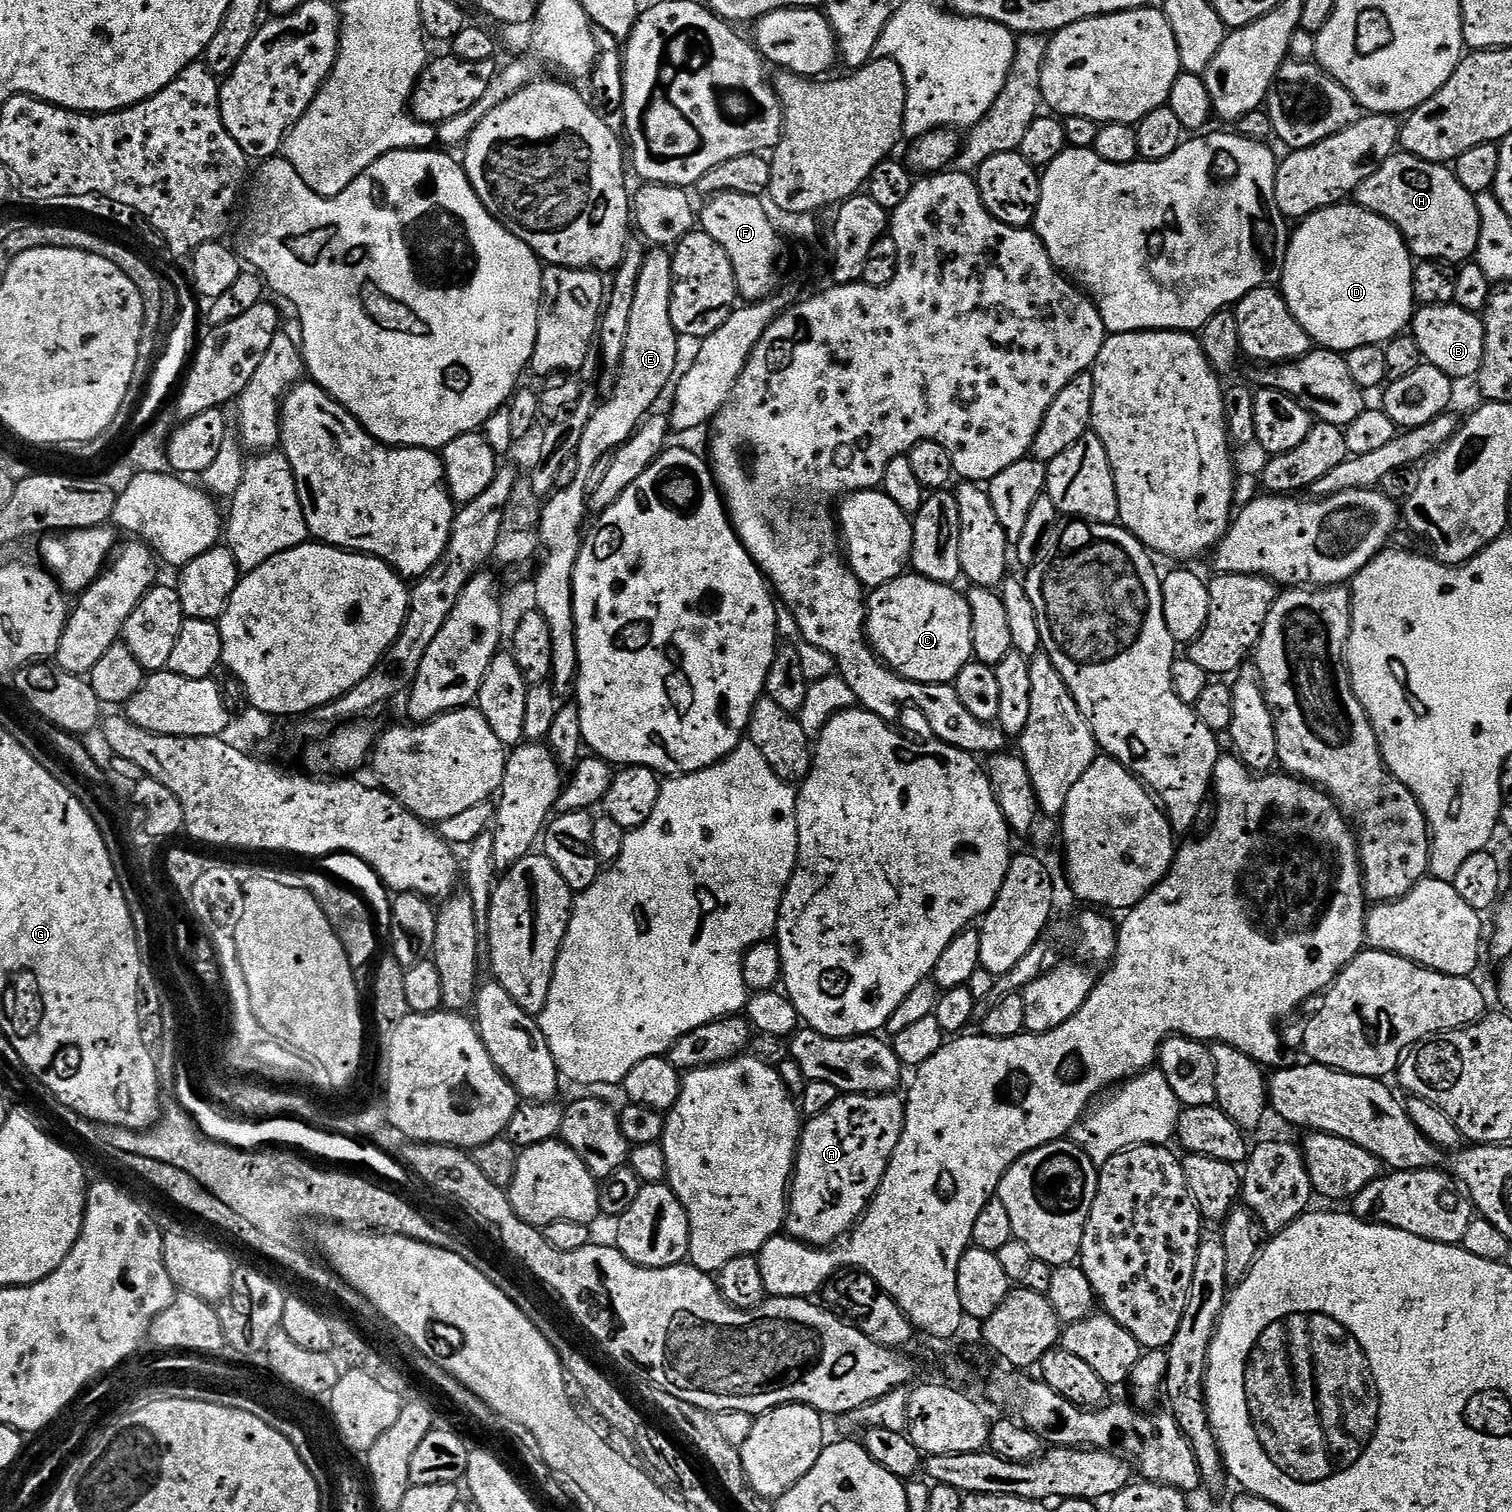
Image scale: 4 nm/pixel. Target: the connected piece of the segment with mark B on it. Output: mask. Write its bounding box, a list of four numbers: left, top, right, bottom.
[1410,302,1486,381]

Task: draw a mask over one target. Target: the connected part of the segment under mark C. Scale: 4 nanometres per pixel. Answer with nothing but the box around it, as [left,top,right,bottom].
[866,574,973,684]

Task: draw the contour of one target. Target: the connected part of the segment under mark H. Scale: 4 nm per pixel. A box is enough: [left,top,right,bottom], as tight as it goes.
[1354,150,1480,266]

